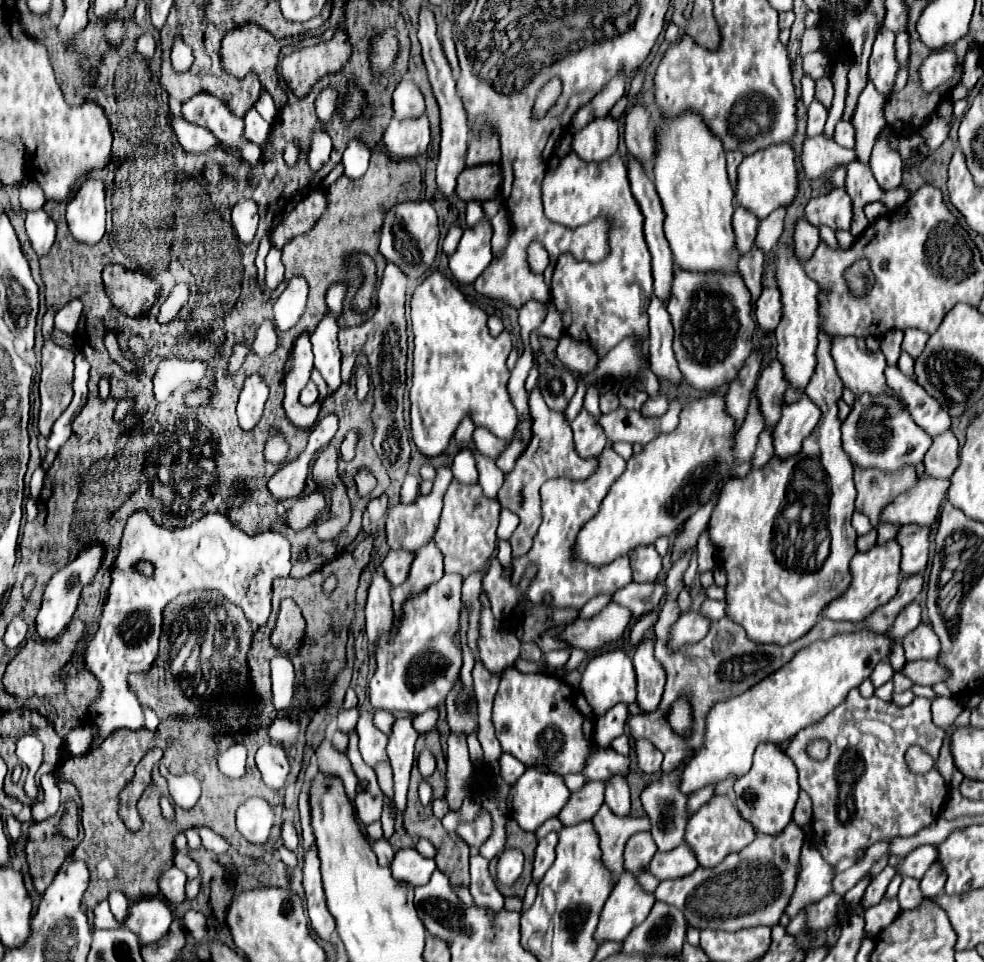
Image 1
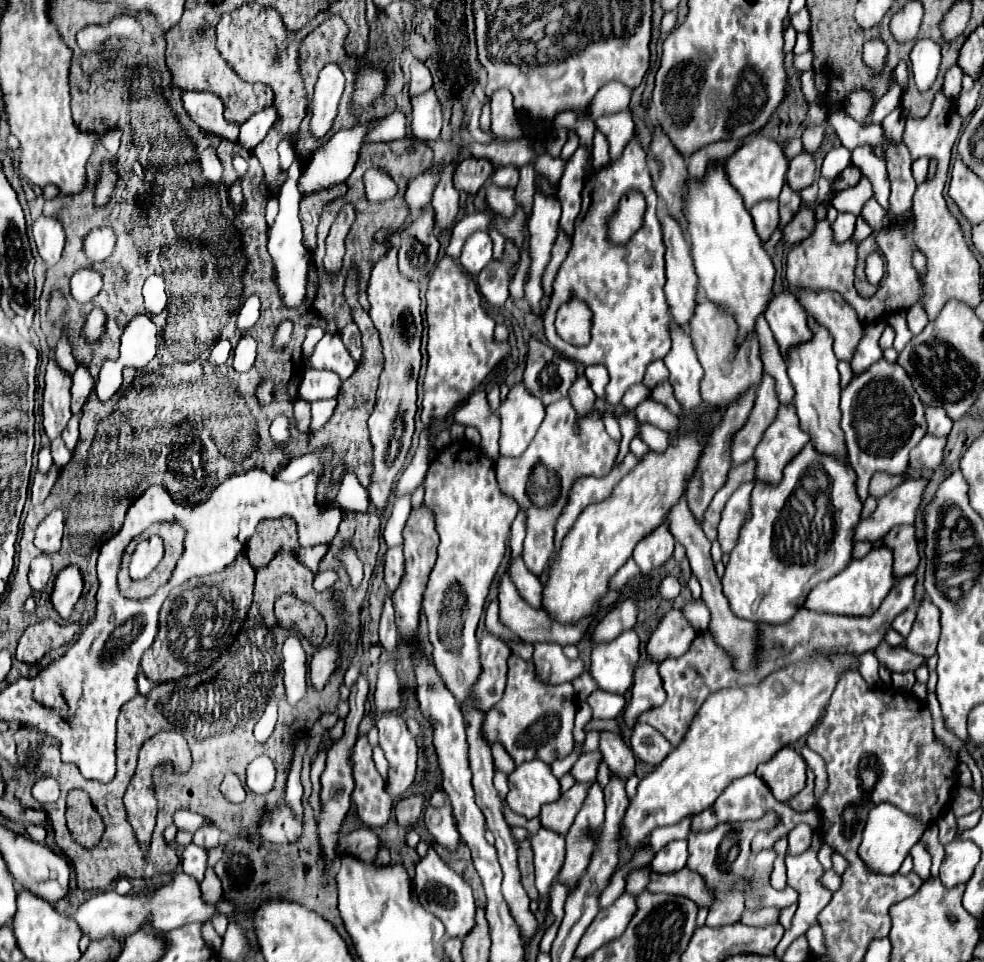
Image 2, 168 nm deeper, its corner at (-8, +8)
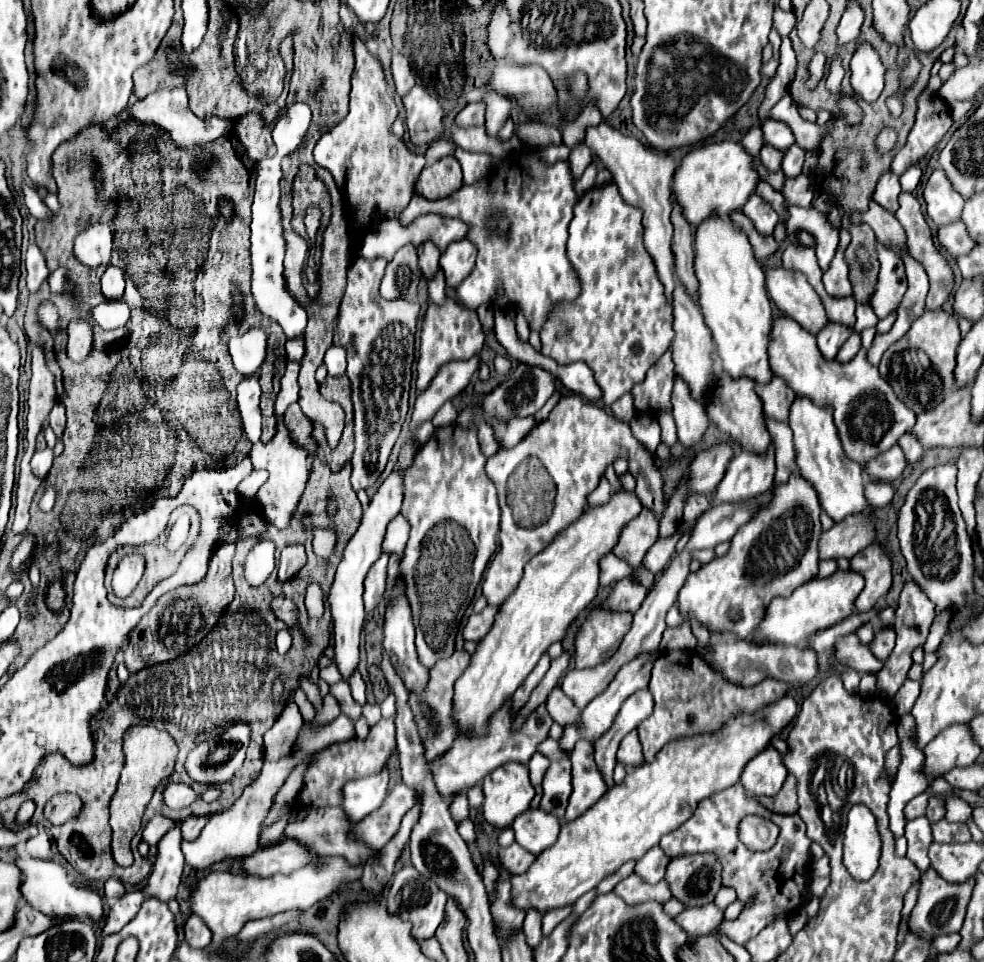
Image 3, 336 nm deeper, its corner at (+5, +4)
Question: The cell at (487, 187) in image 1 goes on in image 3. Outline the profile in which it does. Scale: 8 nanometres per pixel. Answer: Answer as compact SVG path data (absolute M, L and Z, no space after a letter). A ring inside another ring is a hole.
M444 156L420 172L414 190L426 200L438 200L442 196L450 196L460 186L462 186L462 170L458 160L454 156Z

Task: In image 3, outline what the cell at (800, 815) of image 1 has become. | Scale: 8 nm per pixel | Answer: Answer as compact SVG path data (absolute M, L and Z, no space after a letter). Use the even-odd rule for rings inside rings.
M788 774L782 790L772 796L772 798L758 798L758 802L762 806L766 806L768 810L772 812L778 812L778 814L794 814L798 810L798 804L796 804L796 782L794 782L794 776Z

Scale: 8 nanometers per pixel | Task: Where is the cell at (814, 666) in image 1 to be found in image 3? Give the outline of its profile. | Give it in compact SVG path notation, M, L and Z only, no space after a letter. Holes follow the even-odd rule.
M784 696L756 714L728 722L726 728L714 736L680 738L666 744L652 764L634 768L634 772L630 772L622 784L612 786L590 812L562 824L556 844L536 856L524 874L512 876L512 904L522 912L538 910L540 914L570 906L582 894L594 890L600 880L614 874L624 862L640 860L664 834L674 832L686 822L700 800L734 786L746 762L770 746L772 736L780 734L794 720L796 712L796 700Z

